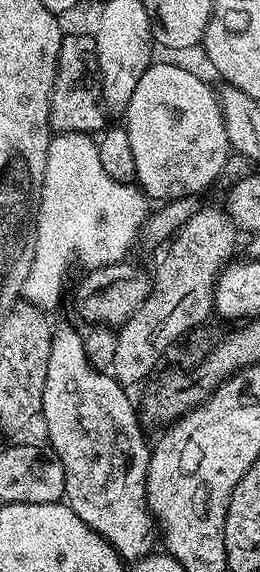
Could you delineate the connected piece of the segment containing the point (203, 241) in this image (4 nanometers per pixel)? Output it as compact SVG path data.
M202 206L197 213L191 215L191 218L187 218L176 235L168 241L169 249L166 250L165 257L158 262L157 273L155 271L152 273L153 289L149 291L149 297L131 314L128 322L116 329L115 362L111 374L119 383L126 386L139 383L180 336L187 335L208 316L214 315L213 287L217 284L218 272L234 259L233 251L237 248L237 235L239 229L224 207Z

